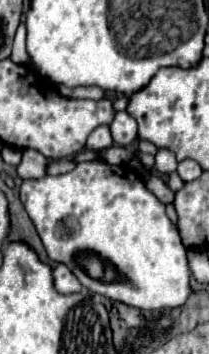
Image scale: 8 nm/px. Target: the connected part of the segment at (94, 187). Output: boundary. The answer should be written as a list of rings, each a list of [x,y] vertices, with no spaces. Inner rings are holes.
[[[85,161],[65,175],[47,175],[43,179],[23,181],[21,201],[37,227],[49,259],[65,263],[87,289],[145,311],[175,309],[185,305],[189,299],[191,269],[187,261],[187,249],[183,247],[179,231],[169,221],[165,205],[145,187],[141,175],[137,175],[135,169],[113,167],[103,161]],[[91,257],[97,257],[103,265],[103,275],[99,279],[91,277],[85,267],[81,267],[87,265]]]

